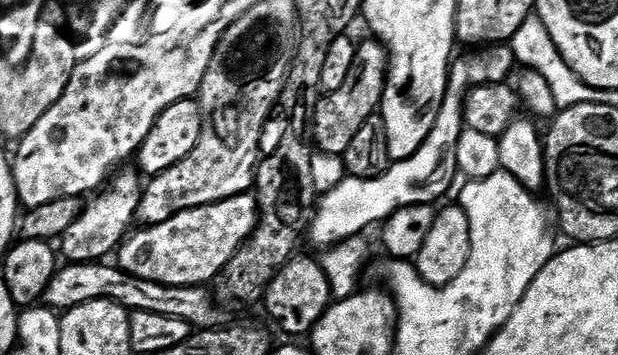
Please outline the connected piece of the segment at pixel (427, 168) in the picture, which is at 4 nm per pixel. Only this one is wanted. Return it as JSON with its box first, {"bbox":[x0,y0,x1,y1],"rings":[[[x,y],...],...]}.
{"bbox":[306,44,516,248],"rings":[[[506,44],[483,47],[468,53],[470,55],[462,58],[457,57],[449,67],[448,84],[446,96],[443,97],[442,108],[439,109],[438,117],[434,122],[434,128],[423,142],[422,148],[405,162],[392,162],[384,175],[376,179],[358,179],[345,176],[337,186],[325,189],[318,205],[314,211],[314,217],[306,231],[307,237],[312,237],[312,242],[321,248],[331,248],[346,242],[348,238],[356,235],[363,235],[367,226],[382,224],[396,210],[401,210],[407,206],[433,205],[438,202],[450,188],[454,178],[458,176],[457,150],[458,140],[464,129],[464,99],[467,97],[469,89],[475,86],[501,85],[508,80],[512,68],[516,66],[516,61],[511,47]]]}

